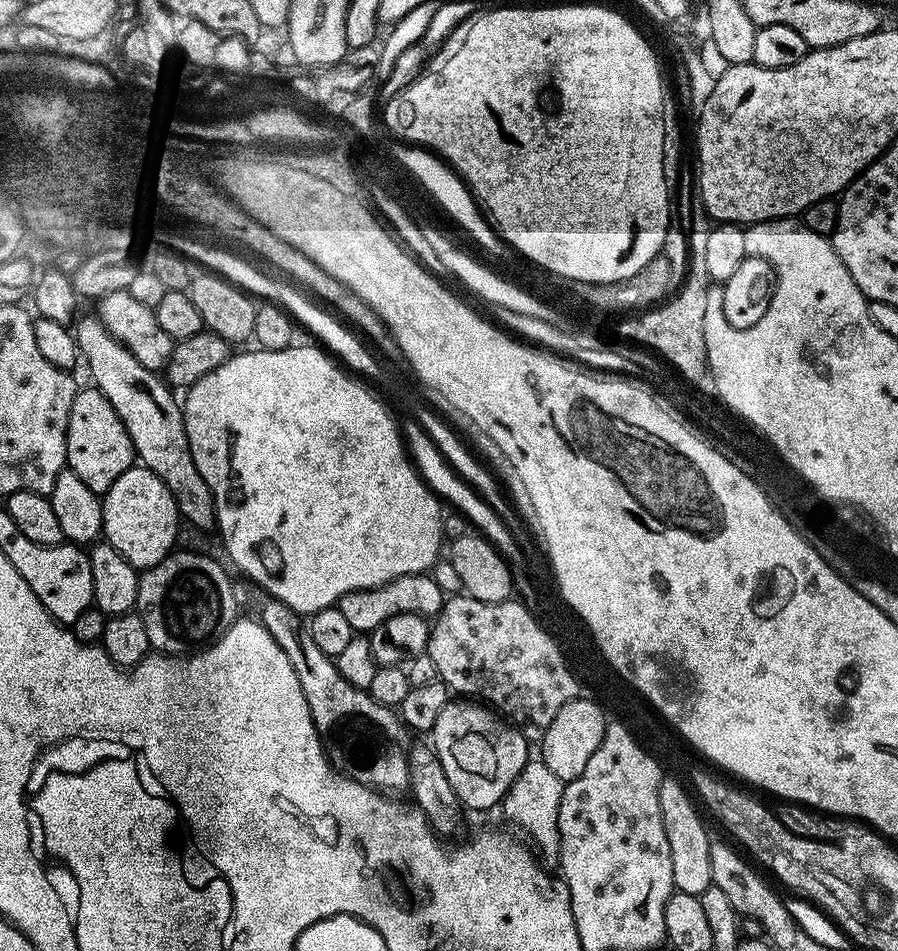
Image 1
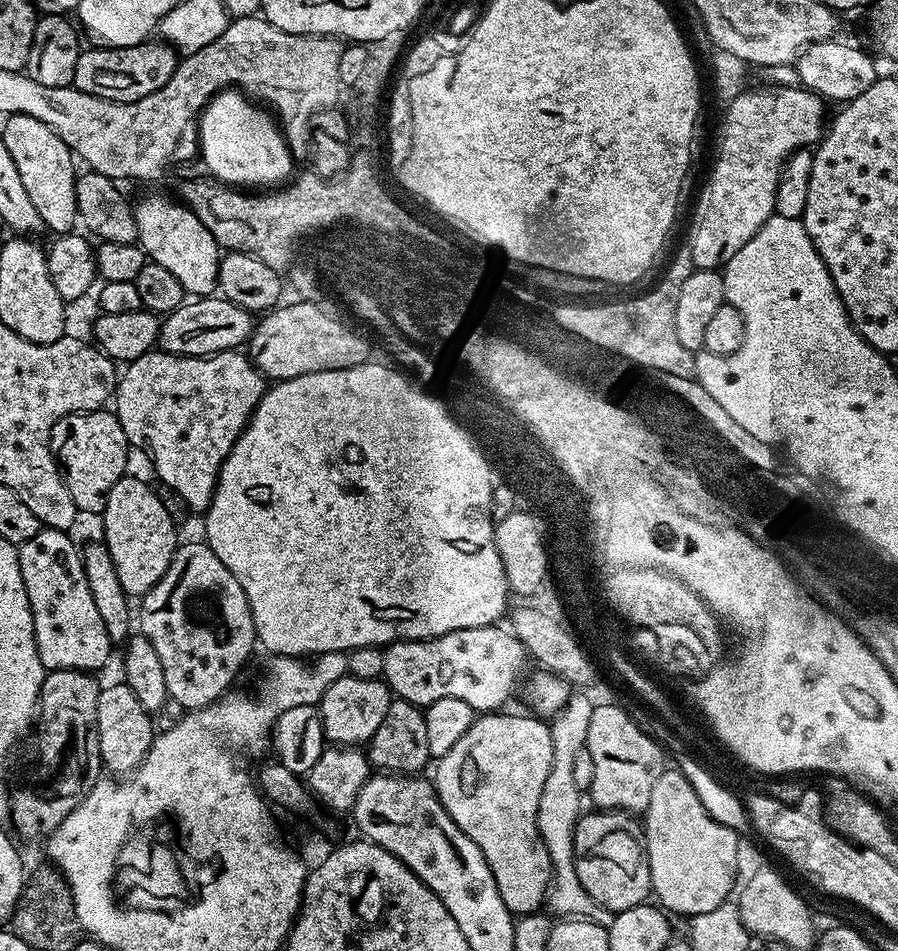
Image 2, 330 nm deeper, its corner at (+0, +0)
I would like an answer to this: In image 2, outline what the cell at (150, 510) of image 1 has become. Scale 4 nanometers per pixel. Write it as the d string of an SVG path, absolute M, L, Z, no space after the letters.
M126 474L114 482L106 498L102 519L102 543L110 550L110 558L114 558L114 570L118 570L118 582L122 582L122 590L129 598L143 598L170 566L178 547L177 521L166 514L166 506L162 506L159 491L132 474Z

